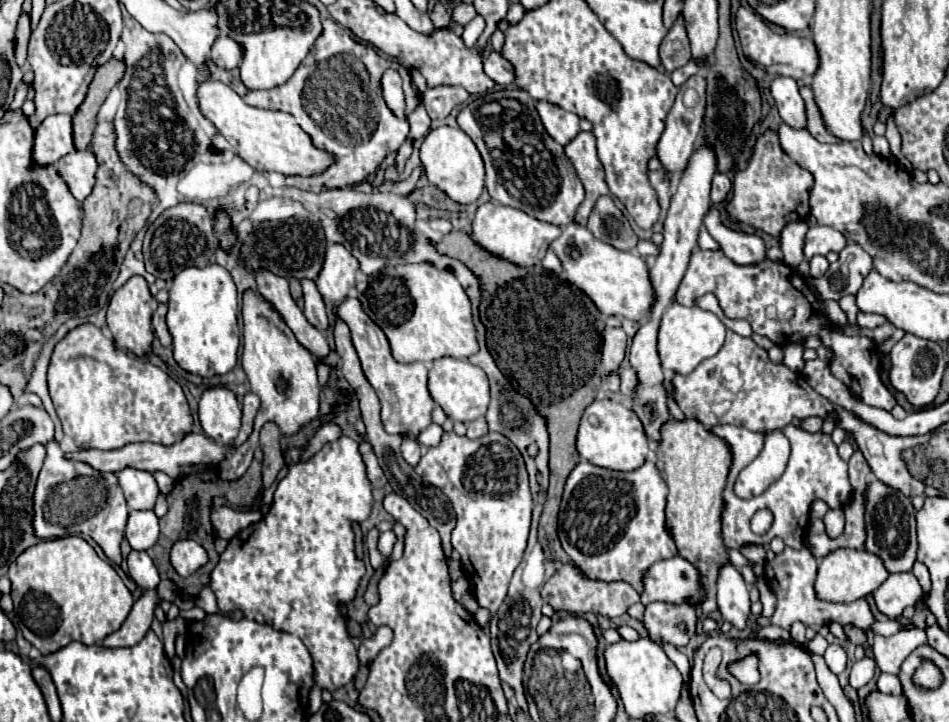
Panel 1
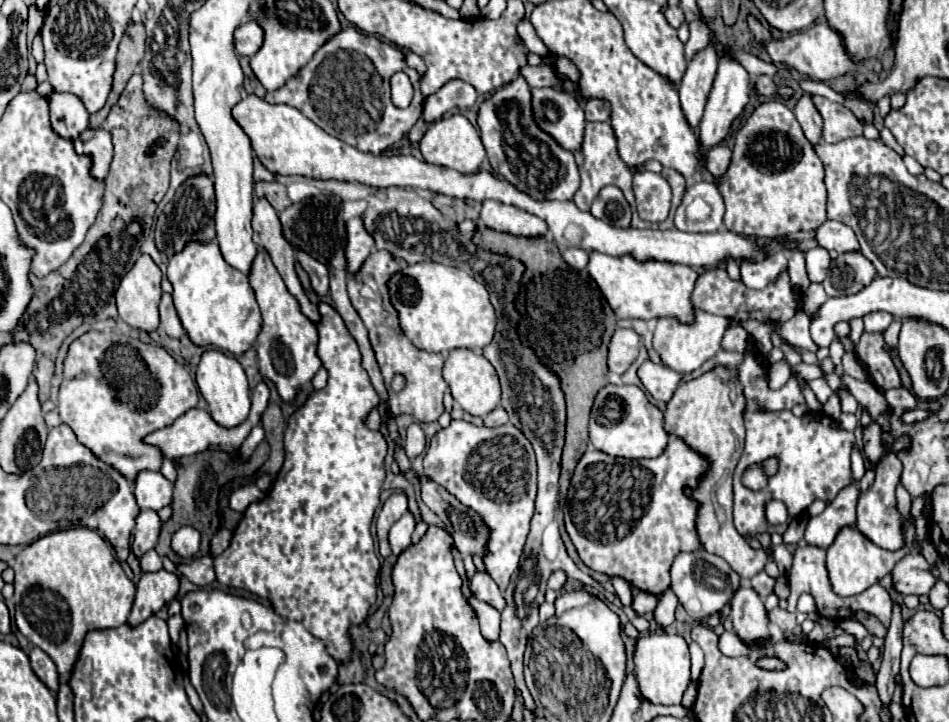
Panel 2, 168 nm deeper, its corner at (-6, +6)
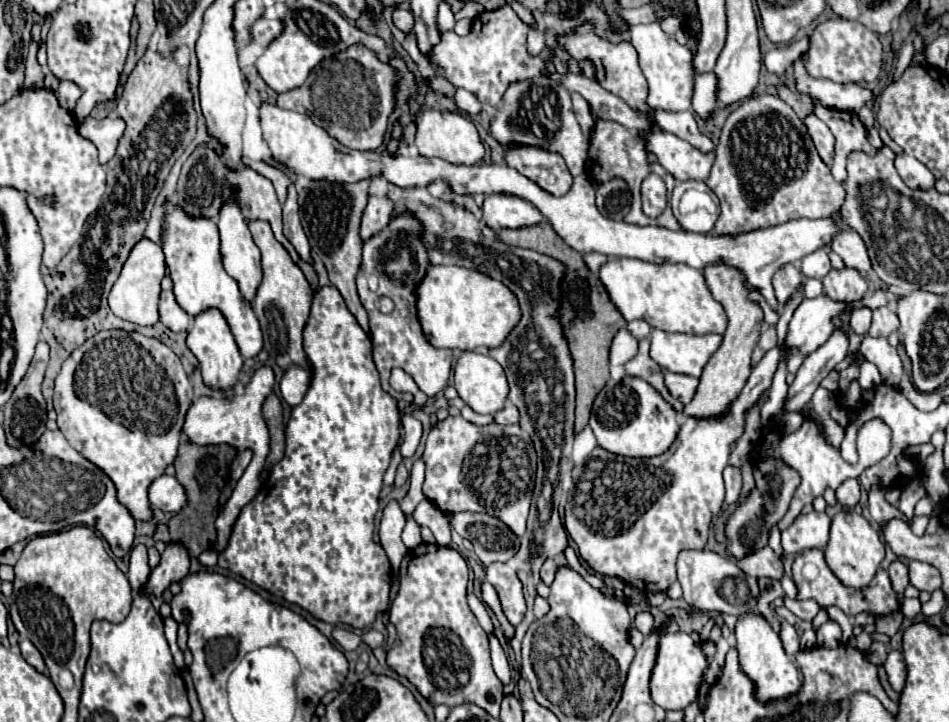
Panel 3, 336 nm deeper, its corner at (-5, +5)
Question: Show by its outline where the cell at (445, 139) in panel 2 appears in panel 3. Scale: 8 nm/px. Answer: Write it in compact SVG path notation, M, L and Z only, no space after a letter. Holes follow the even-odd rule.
M437 109L425 111L417 119L415 145L423 157L439 157L455 165L477 165L485 157L485 147L479 139L473 121L463 117L461 113L451 113L451 111L437 111Z

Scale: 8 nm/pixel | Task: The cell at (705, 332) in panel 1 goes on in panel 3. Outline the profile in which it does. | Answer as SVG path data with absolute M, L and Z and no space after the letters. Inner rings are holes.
M653 329L651 359L673 373L699 377L709 357L719 349L721 335L685 335Z

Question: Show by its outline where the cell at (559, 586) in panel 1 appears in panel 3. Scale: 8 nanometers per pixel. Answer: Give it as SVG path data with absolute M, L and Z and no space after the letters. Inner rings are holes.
M547 559L547 561L543 563L543 567L541 567L541 579L543 579L543 583L545 583L545 585L551 585L553 579L555 579L555 573L557 573L555 561L553 561L553 559Z

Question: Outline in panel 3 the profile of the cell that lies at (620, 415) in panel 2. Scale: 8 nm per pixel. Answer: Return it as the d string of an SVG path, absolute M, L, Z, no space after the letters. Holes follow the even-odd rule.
M623 377L621 381L609 381L595 397L591 409L591 429L599 447L615 455L627 457L657 457L669 449L679 431L673 407L661 399L661 395L639 377Z

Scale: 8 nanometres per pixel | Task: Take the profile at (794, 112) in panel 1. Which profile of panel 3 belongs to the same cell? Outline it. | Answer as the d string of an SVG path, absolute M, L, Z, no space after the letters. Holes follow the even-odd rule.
M809 113L809 115L803 119L803 123L805 123L805 127L807 127L807 131L809 131L809 135L811 135L813 143L815 143L815 149L819 151L821 159L823 159L827 165L831 165L835 139L833 139L829 127L827 127L817 115L813 115L813 113Z

